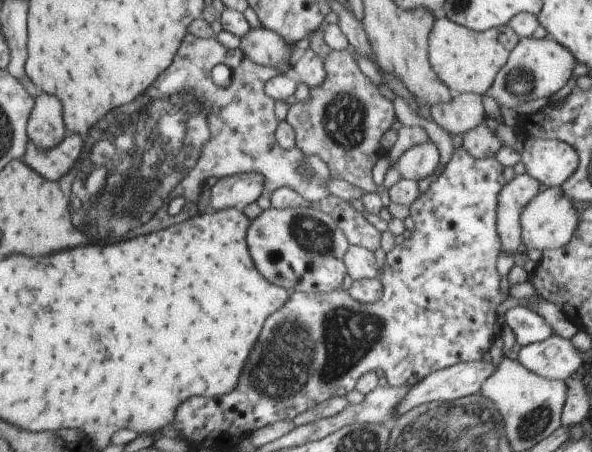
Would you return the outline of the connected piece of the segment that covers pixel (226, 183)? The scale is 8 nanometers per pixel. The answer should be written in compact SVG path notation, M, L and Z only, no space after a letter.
M243 172L220 179L211 191L210 209L217 211L243 209L265 193L265 178L259 172Z

